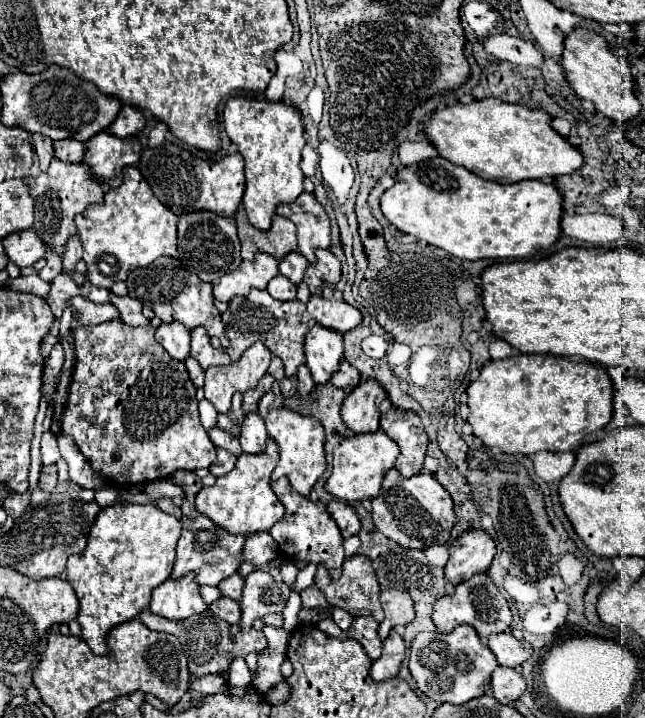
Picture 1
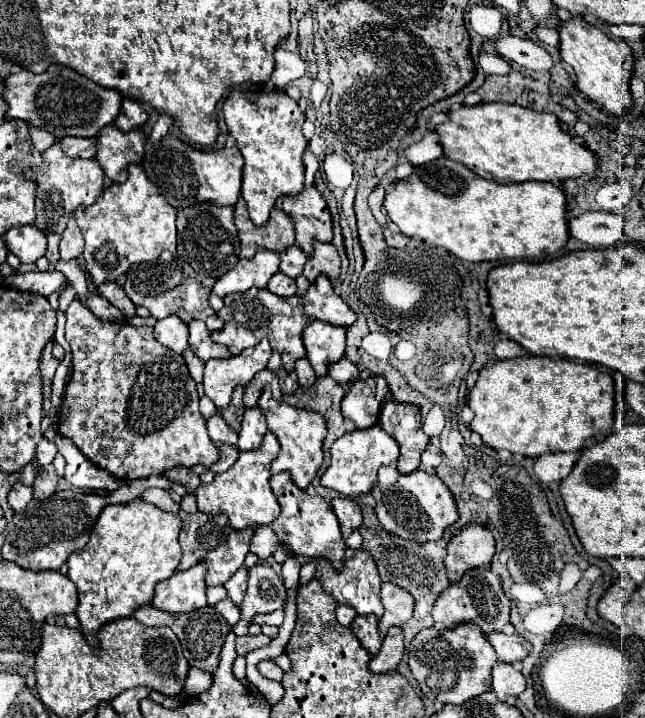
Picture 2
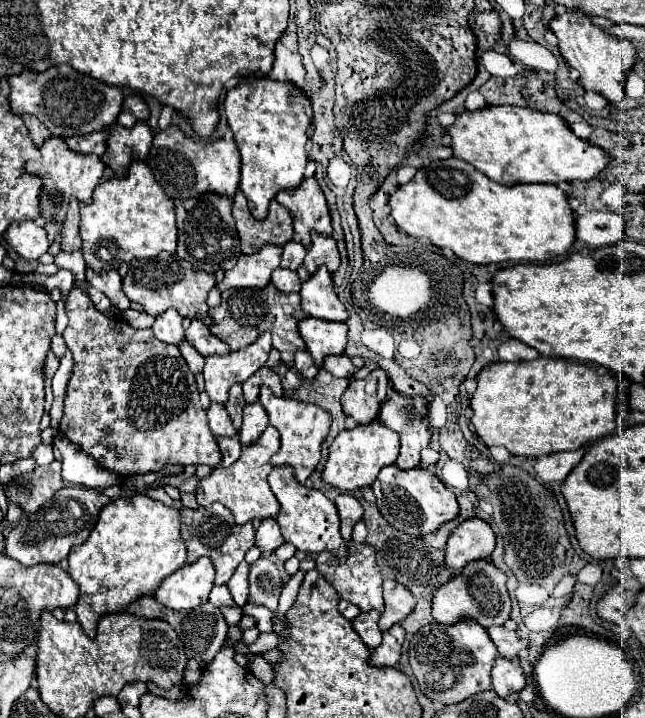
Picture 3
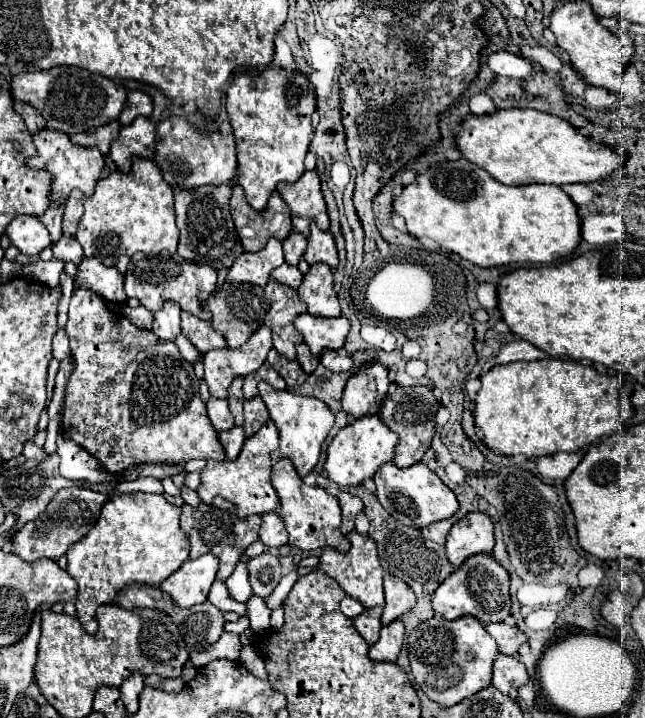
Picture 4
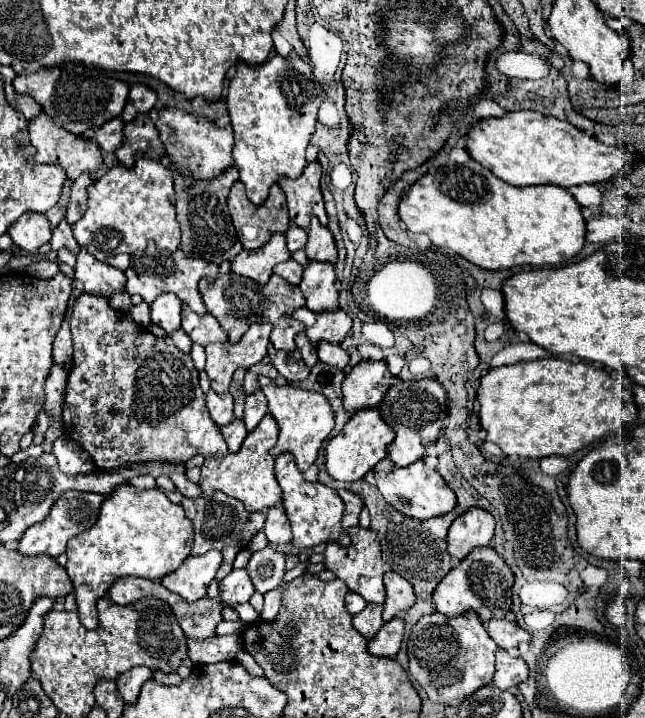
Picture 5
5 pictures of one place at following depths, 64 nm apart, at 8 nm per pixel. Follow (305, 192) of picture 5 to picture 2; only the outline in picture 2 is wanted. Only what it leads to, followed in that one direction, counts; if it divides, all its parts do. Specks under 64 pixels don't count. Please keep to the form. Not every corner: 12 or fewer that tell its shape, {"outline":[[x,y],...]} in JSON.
{"outline":[[314,184],[276,206],[294,220],[296,244],[332,240],[332,216]]}

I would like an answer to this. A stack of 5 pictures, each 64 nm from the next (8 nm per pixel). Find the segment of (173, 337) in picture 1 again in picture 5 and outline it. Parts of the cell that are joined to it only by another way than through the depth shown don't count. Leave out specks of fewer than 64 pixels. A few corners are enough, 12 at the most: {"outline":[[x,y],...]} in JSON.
{"outline":[[170,292],[152,302],[152,322],[172,334],[180,326],[180,298]]}

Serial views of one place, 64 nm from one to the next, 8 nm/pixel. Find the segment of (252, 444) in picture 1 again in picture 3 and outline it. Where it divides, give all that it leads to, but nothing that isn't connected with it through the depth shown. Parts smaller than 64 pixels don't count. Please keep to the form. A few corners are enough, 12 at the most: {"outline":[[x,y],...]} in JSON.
{"outline":[[260,402],[244,406],[242,446],[258,440],[268,426]]}

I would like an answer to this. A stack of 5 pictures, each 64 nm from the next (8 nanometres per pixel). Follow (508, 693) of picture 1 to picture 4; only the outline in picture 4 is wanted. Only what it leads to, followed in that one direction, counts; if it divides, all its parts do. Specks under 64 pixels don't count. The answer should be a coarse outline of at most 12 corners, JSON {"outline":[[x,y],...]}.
{"outline":[[496,654],[492,684],[508,694],[528,682],[526,666]]}

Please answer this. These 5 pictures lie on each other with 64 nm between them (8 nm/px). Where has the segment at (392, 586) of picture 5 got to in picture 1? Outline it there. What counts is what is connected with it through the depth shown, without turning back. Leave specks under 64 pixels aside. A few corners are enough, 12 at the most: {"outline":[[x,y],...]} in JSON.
{"outline":[[384,588],[380,602],[384,620],[378,636],[384,640],[396,626],[414,618],[414,604],[406,592]]}

